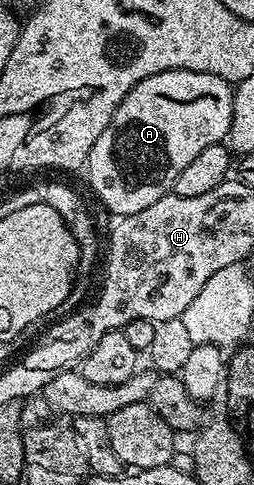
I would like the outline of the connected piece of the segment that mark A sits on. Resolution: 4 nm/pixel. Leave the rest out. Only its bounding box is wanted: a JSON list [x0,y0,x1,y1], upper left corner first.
[87,69,233,219]

